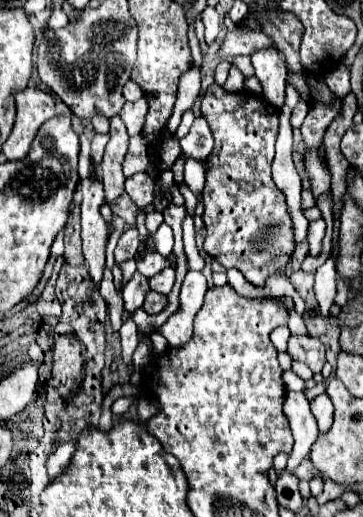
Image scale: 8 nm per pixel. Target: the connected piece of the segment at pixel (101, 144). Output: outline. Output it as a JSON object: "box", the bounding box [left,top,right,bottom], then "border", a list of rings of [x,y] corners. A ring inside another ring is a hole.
{"box":[91,134,109,164],"border":[[[95,134],[95,138],[91,140],[91,160],[93,160],[93,164],[101,162],[107,142],[109,142],[109,134]]]}

